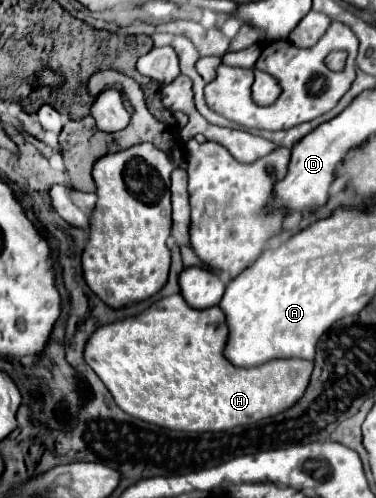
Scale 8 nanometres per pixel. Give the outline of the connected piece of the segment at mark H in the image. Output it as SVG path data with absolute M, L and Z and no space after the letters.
M178 293L154 301L144 313L96 329L84 347L84 361L102 379L122 411L136 419L176 431L226 431L238 425L256 423L288 409L298 397L302 397L310 381L312 361L280 359L268 361L260 367L234 367L222 355L226 337L228 327L220 307L192 309Z

